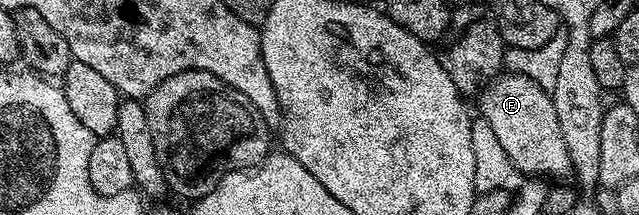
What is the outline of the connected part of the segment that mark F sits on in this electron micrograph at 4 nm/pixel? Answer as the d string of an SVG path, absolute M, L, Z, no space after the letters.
M506 71L485 85L479 99L480 115L495 130L507 158L511 158L514 169L520 175L522 172L522 177L545 178L573 172L573 163L563 143L563 130L559 130L559 117L555 115L555 102L546 89L518 72Z

